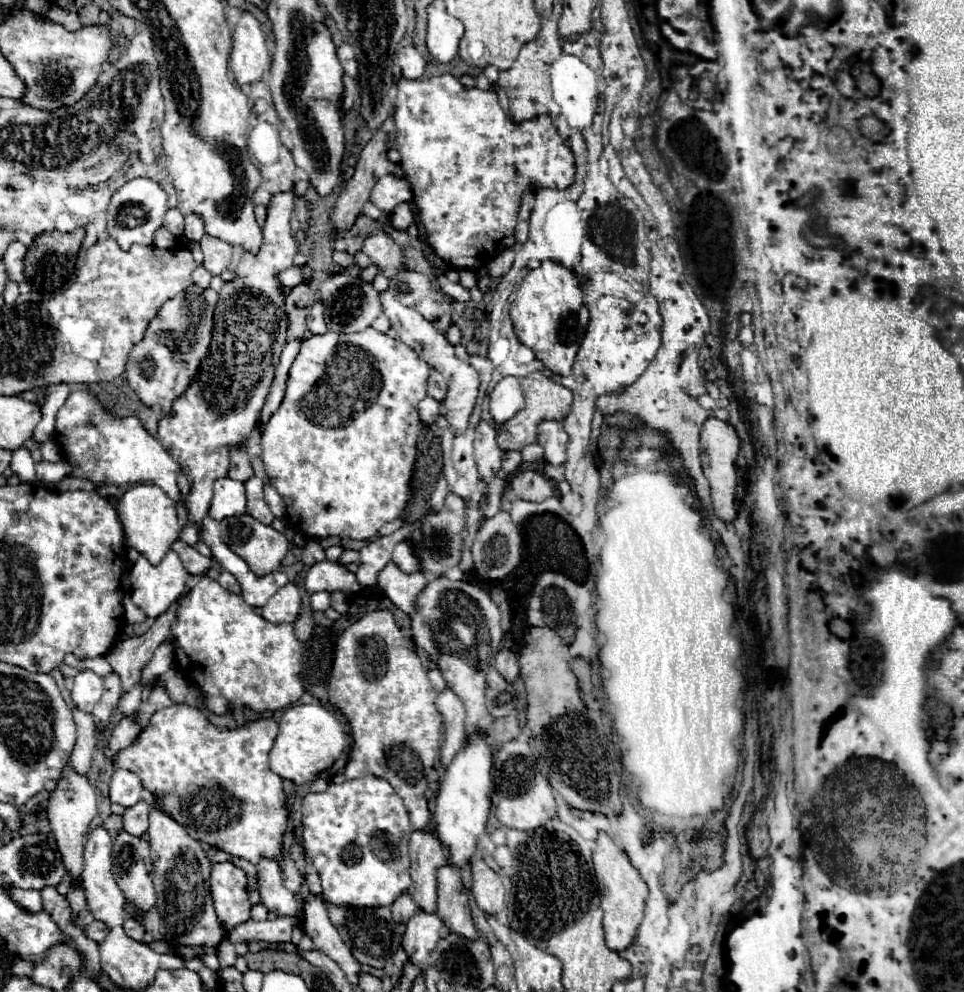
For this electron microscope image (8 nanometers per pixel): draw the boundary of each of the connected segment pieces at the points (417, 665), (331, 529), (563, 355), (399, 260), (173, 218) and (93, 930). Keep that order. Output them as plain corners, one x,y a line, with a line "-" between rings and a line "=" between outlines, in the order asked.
372,611
352,623
336,643
336,659
330,675
330,703
338,707
352,727
352,753
344,769
346,779
358,779
362,775
374,775
386,779
394,791
404,799
410,823
414,829
430,829
430,813
426,801
426,775
432,769
440,753
442,715
434,705
436,691
428,681
428,671
422,667
412,643
394,623
392,613
=
366,329
360,333
334,333
328,331
324,335
312,335
310,339
302,341
300,353
292,363
290,377
286,383
286,395
278,411
270,417
262,431
262,461
264,469
268,473
270,485
284,497
286,501
286,515
290,523
294,525
296,533
308,537
308,539
324,539
324,537
340,537
340,539
356,539
356,541
366,541
378,535
378,529
388,523
398,519
410,497
412,497
412,469
416,461
416,439
418,431
422,427
420,415
418,415
418,403
426,397
426,377
428,377
430,367
410,349
406,343
392,339
390,335
378,333
376,329
=
542,261
538,269
532,269
524,277
516,291
516,299
510,305
510,317
520,343
530,347
552,373
564,377
572,371
580,339
584,337
590,321
584,299
584,283
586,277
576,271
554,261
=
384,231
366,237
362,251
372,259
374,265
382,269
382,275
386,277
396,277
402,269
406,269
400,247
=
168,209
163,226
176,238
184,235
184,216
178,209
=
92,921
90,925
84,927
84,935
96,943
102,943
106,937
106,925
102,925
100,921

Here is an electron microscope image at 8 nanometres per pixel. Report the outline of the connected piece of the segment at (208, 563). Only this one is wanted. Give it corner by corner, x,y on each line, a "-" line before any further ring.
176,541
176,543
172,545
172,549
180,555
184,567
186,567
188,573
192,573
192,575
206,575
208,569
212,567
212,559
210,559
210,557
200,555
194,547
190,547
190,545
182,543
182,541

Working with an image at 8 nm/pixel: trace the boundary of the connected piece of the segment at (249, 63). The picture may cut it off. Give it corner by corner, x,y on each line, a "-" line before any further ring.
244,11
234,29
230,71
234,73
234,79
240,85
244,85
260,81
268,69
270,69
270,53
266,49
262,27
252,13

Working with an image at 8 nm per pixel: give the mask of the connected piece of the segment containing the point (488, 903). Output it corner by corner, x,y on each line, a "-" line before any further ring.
474,861
472,873
474,873
472,893
478,901
478,907
490,915
500,913
504,909
504,899
506,899
500,875
494,873
484,861

